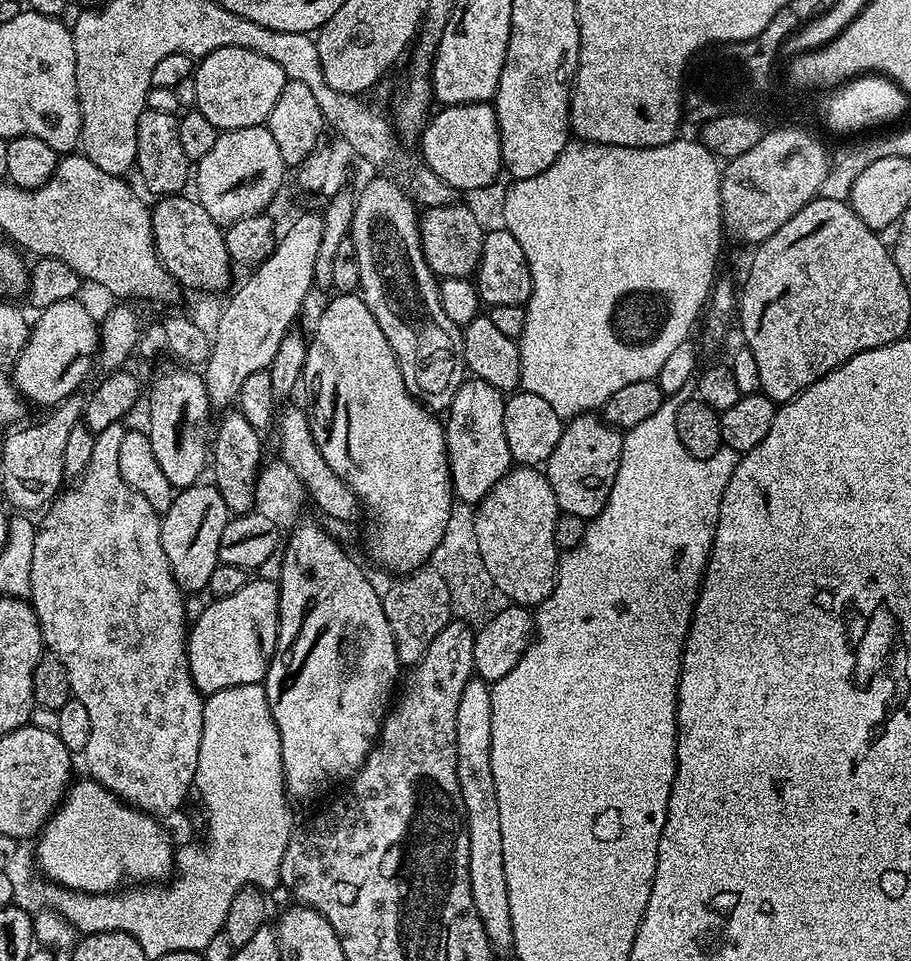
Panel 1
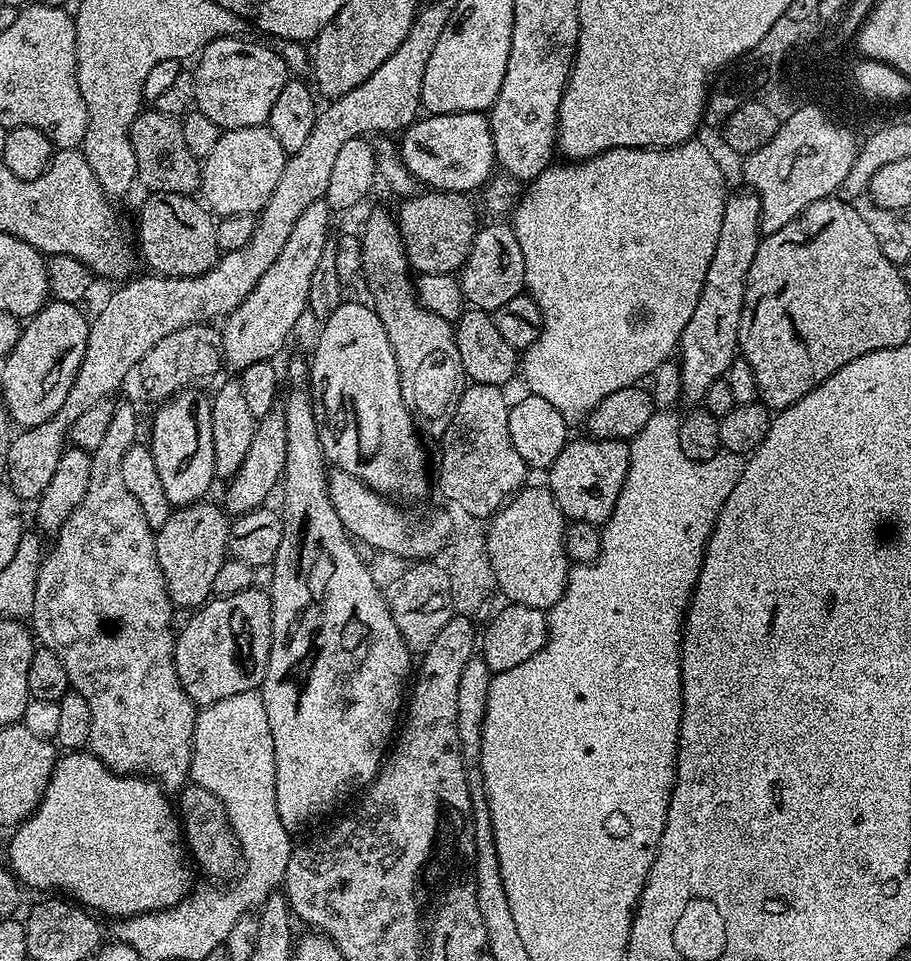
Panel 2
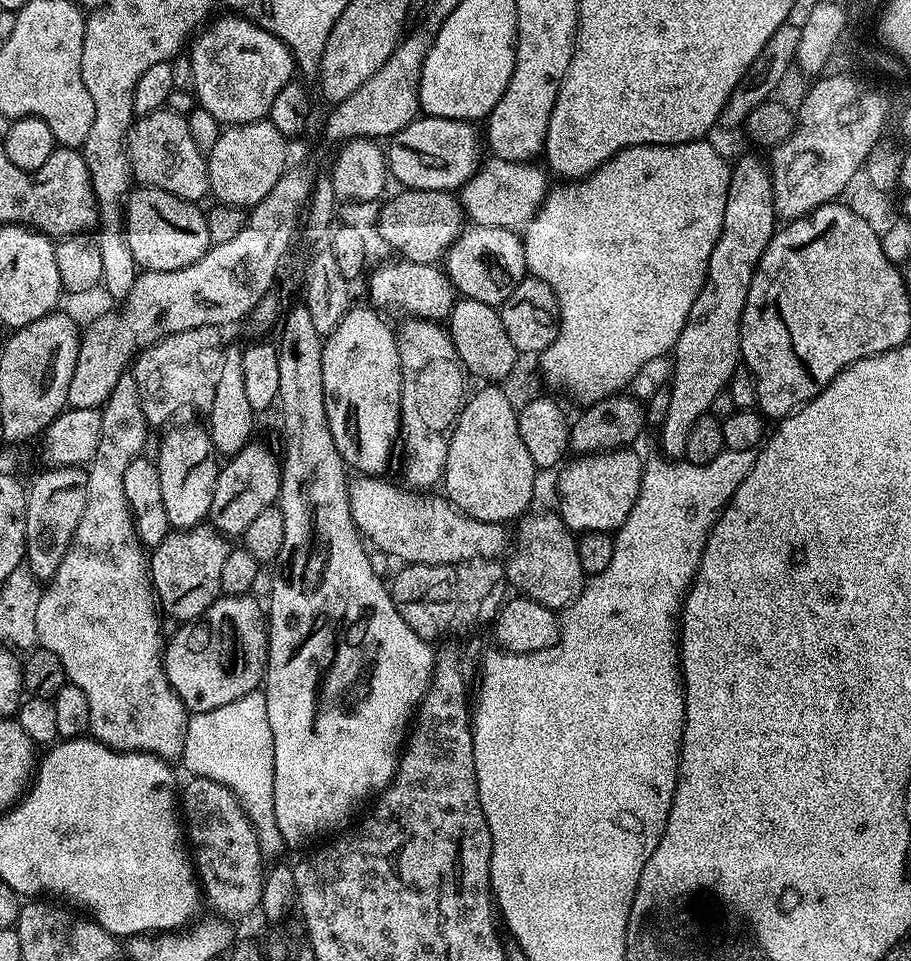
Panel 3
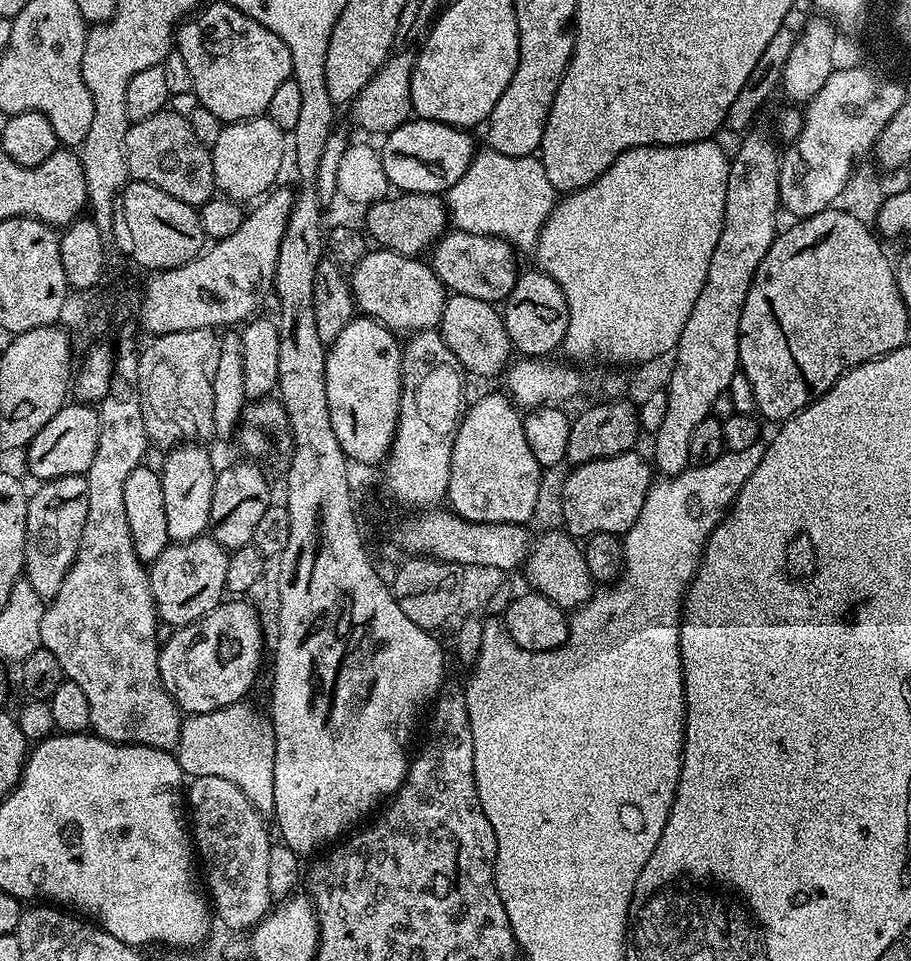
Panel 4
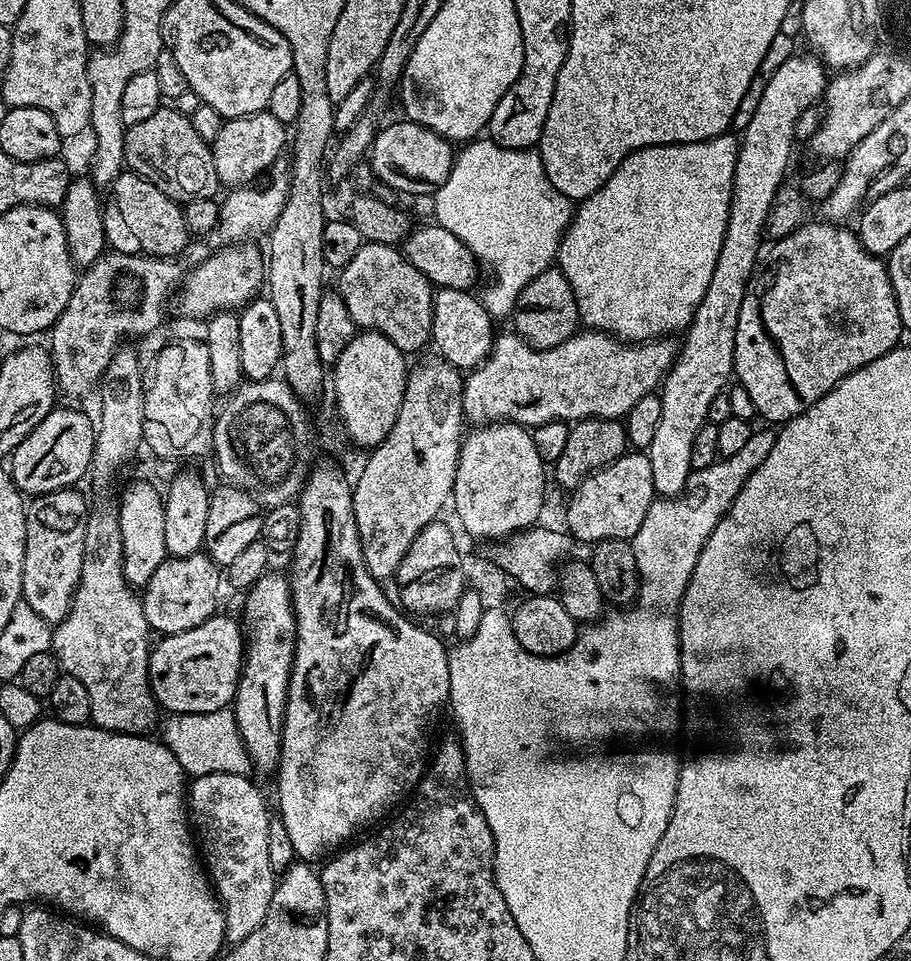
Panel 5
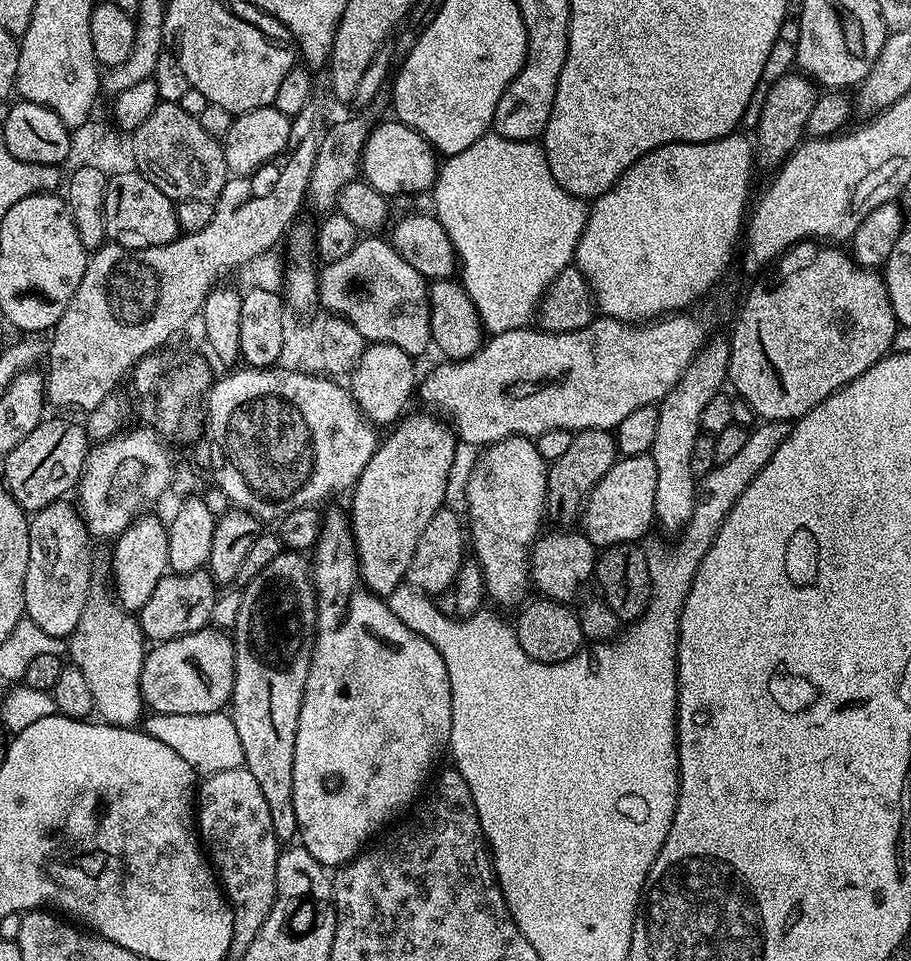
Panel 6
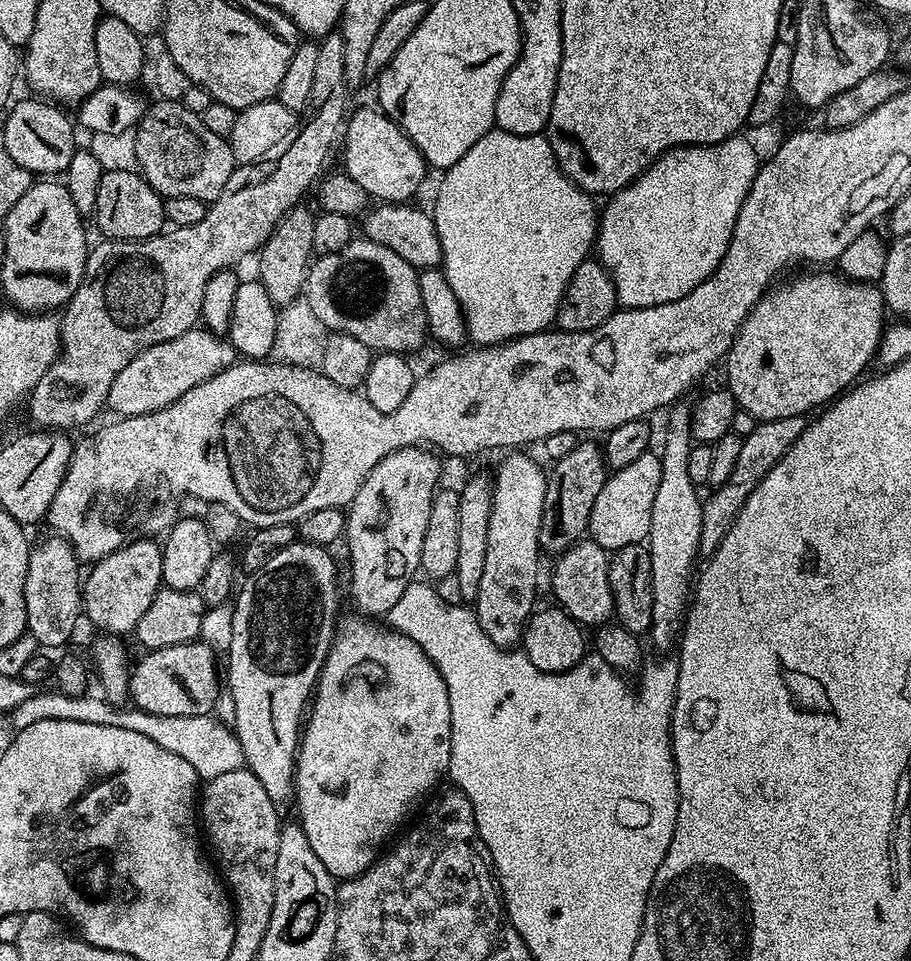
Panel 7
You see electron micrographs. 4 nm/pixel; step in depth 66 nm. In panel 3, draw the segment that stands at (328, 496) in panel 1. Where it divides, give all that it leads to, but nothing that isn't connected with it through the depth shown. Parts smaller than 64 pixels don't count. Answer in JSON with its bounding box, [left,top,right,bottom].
[348,474,510,566]

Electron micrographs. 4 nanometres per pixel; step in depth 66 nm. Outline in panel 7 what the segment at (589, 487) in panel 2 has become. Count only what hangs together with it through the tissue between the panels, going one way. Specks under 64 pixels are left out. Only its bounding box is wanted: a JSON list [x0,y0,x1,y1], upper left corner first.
[587,450,662,553]

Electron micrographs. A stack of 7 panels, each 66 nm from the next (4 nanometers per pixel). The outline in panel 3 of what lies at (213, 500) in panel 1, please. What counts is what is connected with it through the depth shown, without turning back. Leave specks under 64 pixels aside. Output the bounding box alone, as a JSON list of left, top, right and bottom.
[150,522,230,622]

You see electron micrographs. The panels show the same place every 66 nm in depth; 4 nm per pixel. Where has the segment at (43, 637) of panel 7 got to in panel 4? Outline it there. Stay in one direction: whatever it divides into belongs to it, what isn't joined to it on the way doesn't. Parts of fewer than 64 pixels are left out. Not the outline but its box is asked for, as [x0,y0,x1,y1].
[23,476,88,598]

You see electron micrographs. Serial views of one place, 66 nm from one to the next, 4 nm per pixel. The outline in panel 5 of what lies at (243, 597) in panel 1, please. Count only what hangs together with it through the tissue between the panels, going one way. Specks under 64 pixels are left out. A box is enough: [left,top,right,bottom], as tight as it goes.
[148,614,246,713]

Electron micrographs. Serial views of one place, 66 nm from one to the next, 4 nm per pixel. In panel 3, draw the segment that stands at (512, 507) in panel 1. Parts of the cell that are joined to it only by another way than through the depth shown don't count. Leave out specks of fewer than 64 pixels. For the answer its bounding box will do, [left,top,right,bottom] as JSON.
[506,511,586,610]

